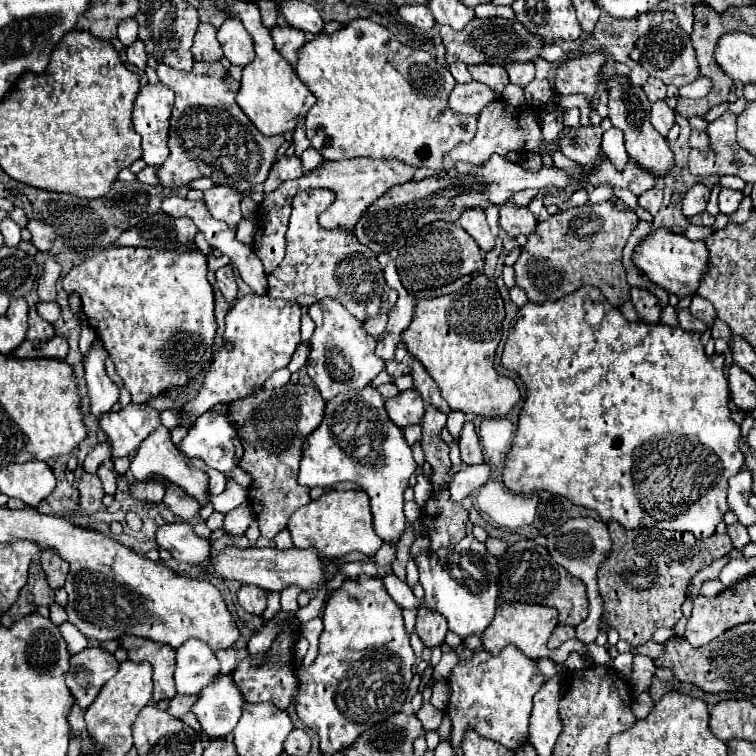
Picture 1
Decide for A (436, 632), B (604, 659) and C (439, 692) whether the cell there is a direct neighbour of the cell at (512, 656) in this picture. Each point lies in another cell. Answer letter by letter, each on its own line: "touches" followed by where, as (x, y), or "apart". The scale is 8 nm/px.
A: apart
B: apart
C: touches (449, 694)

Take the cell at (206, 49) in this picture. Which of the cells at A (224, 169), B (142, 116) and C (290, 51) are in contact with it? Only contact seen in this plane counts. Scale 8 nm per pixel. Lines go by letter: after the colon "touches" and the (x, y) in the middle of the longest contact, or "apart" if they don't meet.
A: touches (207, 61)
B: apart
C: apart

